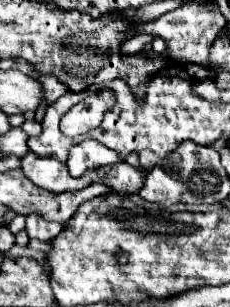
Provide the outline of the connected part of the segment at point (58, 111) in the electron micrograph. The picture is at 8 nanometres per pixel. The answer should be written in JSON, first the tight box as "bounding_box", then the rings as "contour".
{"bounding_box":[29,92,83,162],"contour":[[[67,92],[65,96],[61,96],[48,107],[43,122],[41,122],[43,134],[39,138],[29,138],[31,152],[35,152],[37,156],[55,156],[57,160],[65,162],[67,150],[71,144],[75,144],[75,140],[67,138],[59,130],[59,122],[61,122],[63,115],[69,111],[69,102],[79,102],[81,98],[83,98],[83,94]]]}

